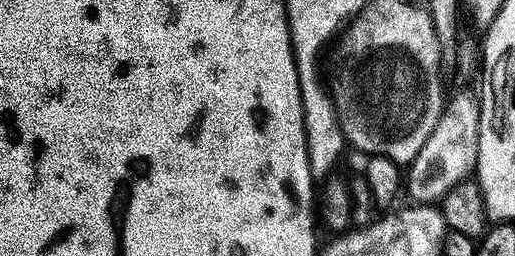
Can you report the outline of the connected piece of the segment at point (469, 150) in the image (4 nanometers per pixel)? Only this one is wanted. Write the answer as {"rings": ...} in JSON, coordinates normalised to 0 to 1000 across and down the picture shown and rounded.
{"rings":[[[895,371],[887,387],[880,383],[866,414],[864,453],[847,492],[845,520],[837,527],[833,551],[823,570],[814,613],[796,641],[786,691],[786,738],[804,797],[812,805],[843,805],[862,789],[870,758],[903,707],[913,703],[926,664],[930,613],[930,535],[934,531],[934,414],[932,398],[918,375]]]}

